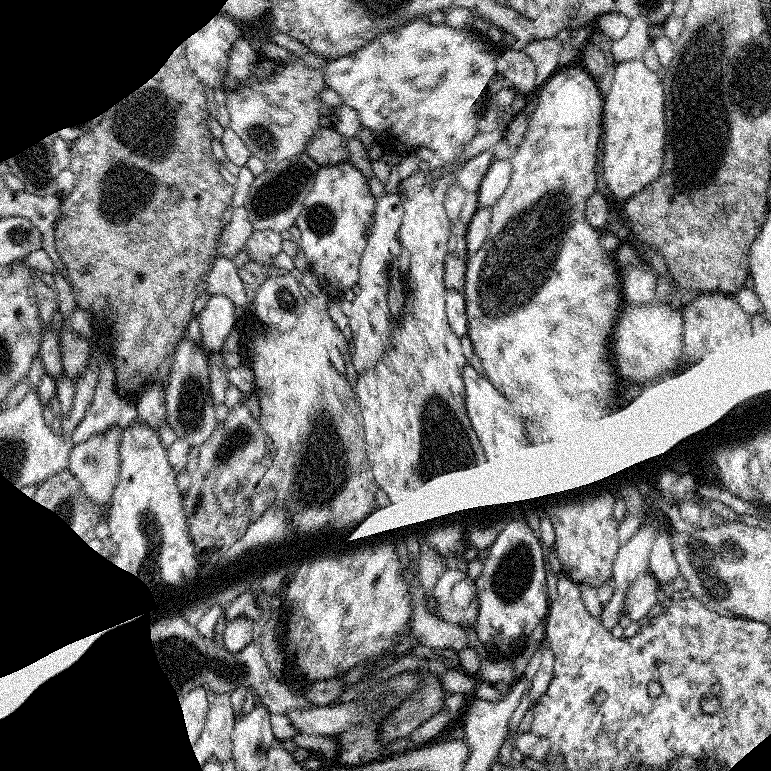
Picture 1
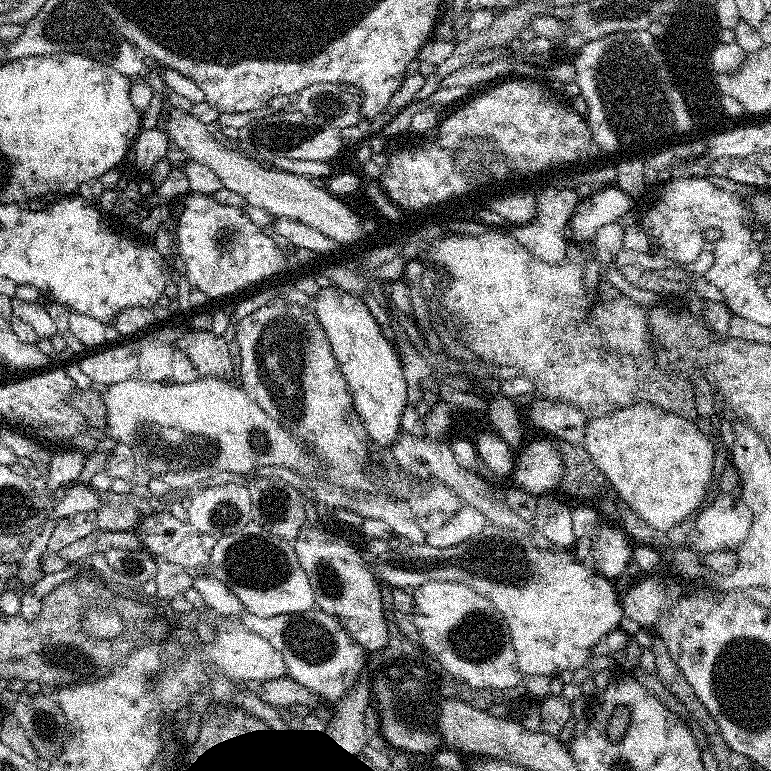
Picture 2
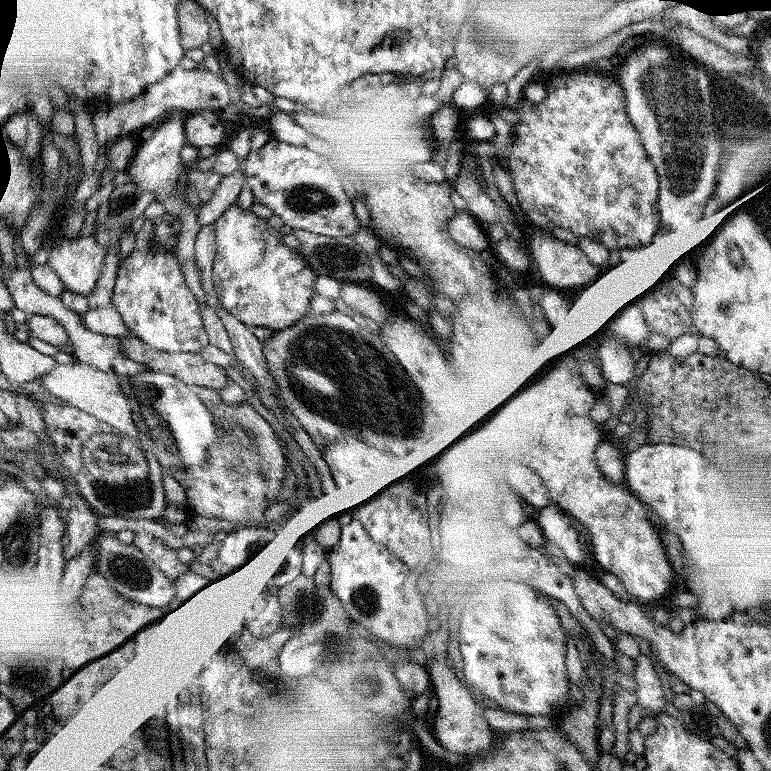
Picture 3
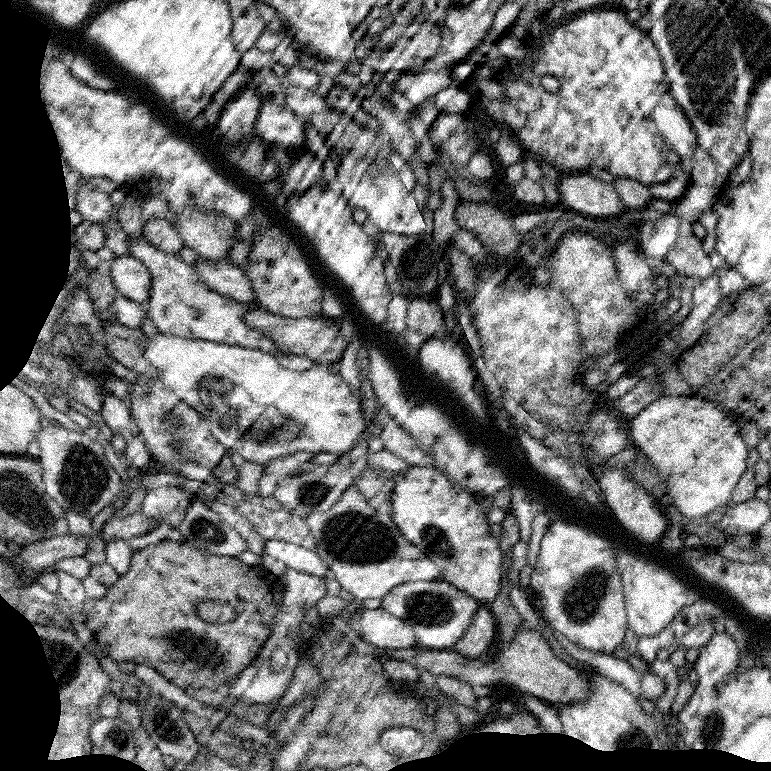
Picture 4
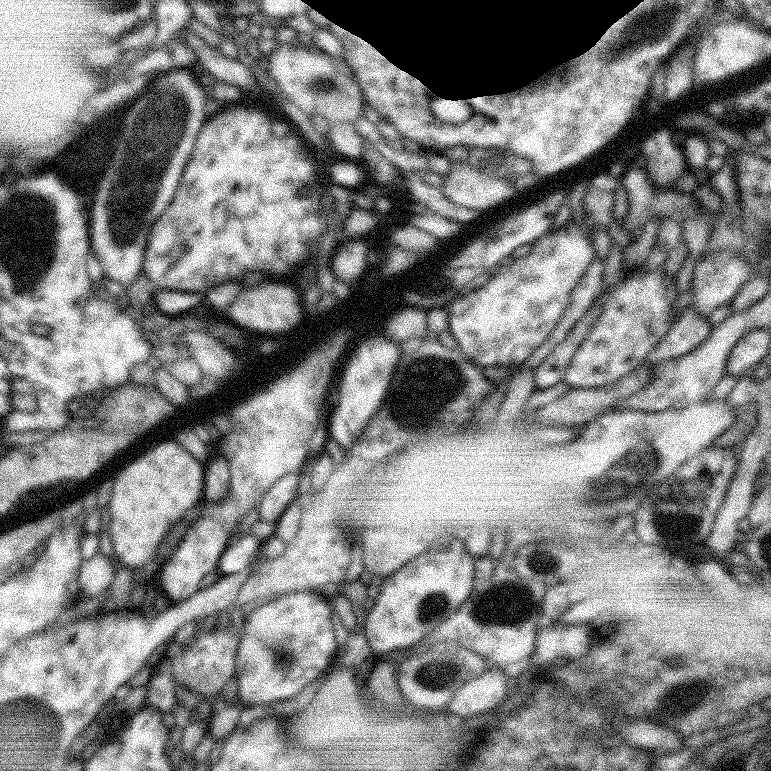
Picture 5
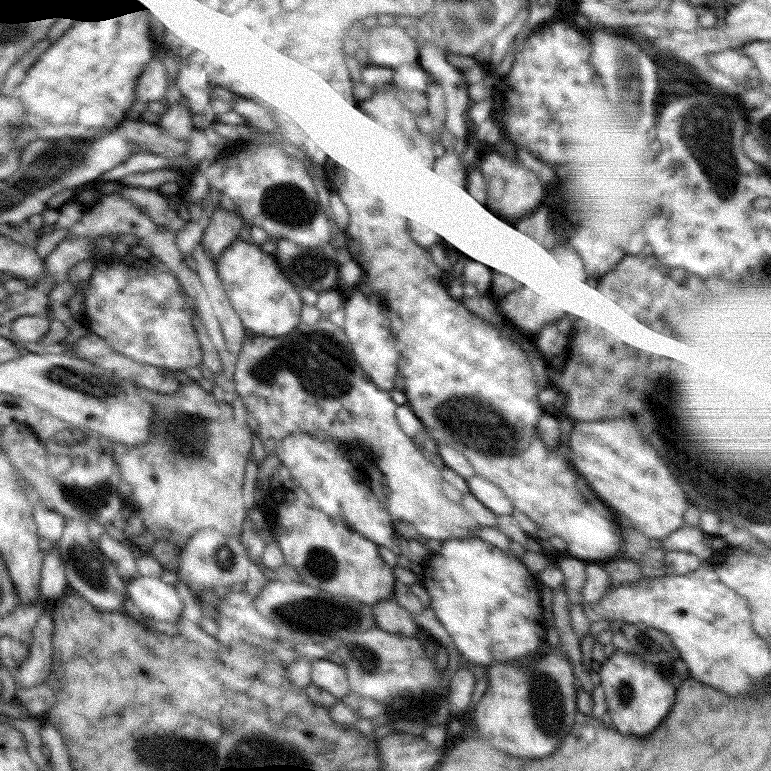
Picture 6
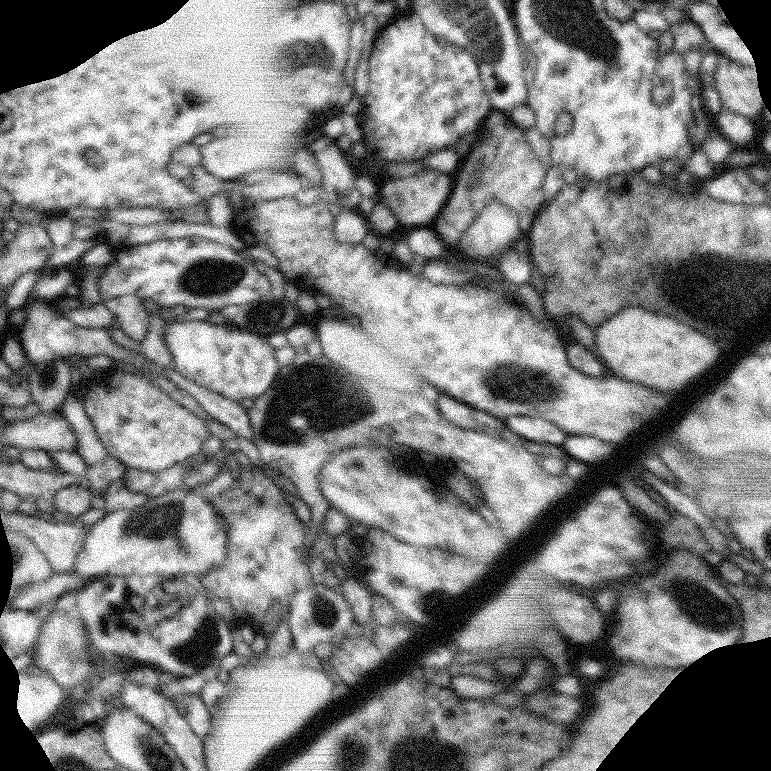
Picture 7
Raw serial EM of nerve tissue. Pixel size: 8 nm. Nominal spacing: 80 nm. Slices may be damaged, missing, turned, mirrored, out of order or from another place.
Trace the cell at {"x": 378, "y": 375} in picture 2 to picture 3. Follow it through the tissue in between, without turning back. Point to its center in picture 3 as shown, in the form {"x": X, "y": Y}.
{"x": 435, "y": 380}

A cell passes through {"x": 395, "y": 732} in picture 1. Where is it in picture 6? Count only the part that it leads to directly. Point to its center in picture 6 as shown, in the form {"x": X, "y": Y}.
{"x": 154, "y": 202}

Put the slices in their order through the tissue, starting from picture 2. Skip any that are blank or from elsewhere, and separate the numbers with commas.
2, 4, 5, 3, 7, 6, 1

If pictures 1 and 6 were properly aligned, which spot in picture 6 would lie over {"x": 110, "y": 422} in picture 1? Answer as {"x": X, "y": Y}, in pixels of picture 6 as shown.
{"x": 21, "y": 611}

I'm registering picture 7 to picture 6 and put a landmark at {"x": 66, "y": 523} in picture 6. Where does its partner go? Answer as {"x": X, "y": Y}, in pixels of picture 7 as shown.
{"x": 196, "y": 681}

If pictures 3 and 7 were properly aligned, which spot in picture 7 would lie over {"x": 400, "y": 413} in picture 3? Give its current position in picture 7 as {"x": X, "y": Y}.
{"x": 349, "y": 402}

